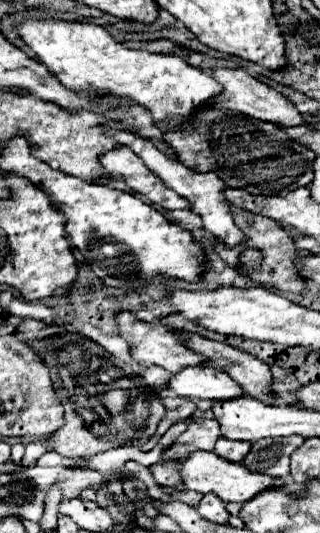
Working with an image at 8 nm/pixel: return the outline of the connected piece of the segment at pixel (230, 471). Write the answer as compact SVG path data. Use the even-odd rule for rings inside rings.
M194 451L188 453L186 459L178 459L176 461L182 483L186 485L186 489L194 489L198 493L216 493L218 497L222 497L222 501L230 503L230 501L238 501L244 503L250 497L254 497L254 493L260 493L262 489L274 487L274 485L286 485L292 493L300 491L300 485L296 485L294 481L284 481L284 479L272 479L270 475L262 475L256 471L250 471L246 465L242 463L234 463L234 461L226 461L222 457L218 457L214 451Z

